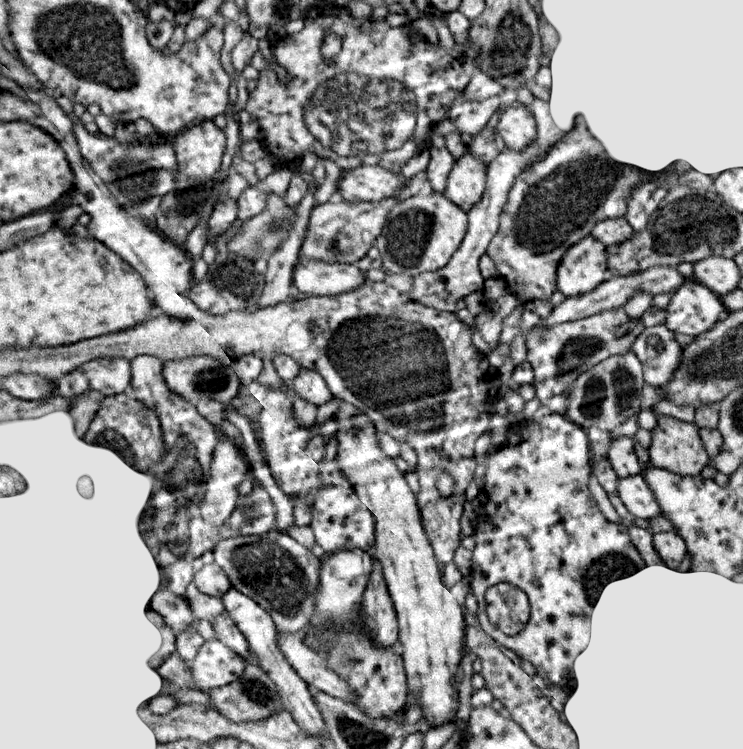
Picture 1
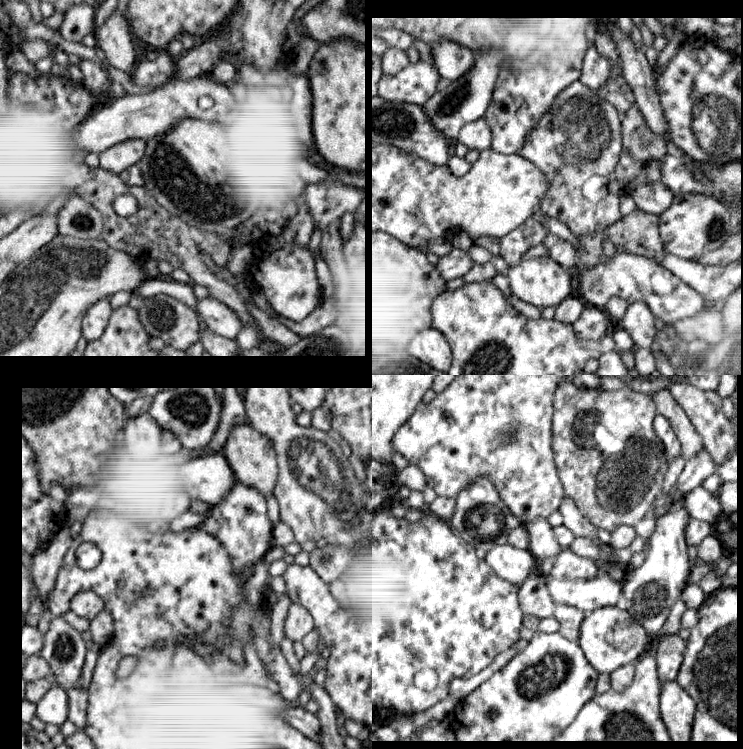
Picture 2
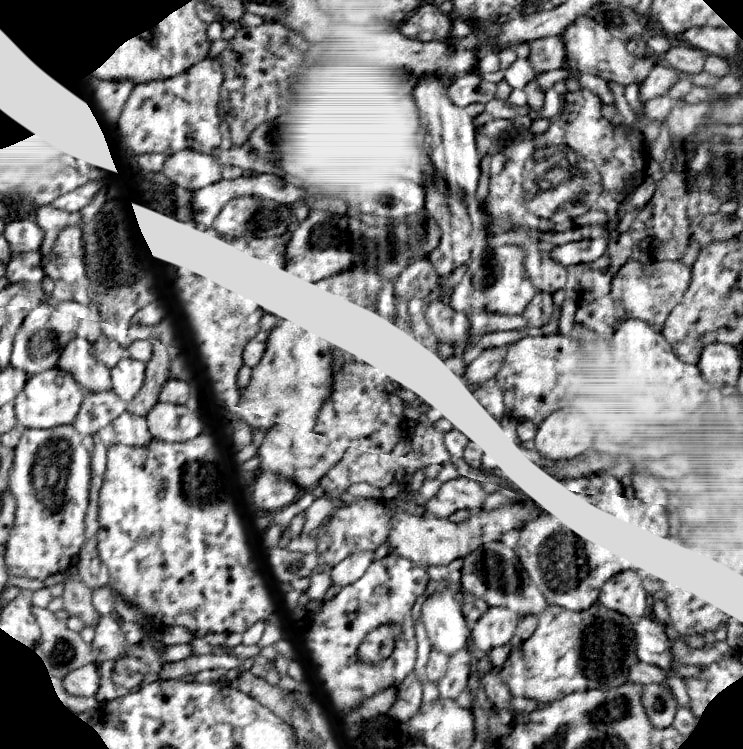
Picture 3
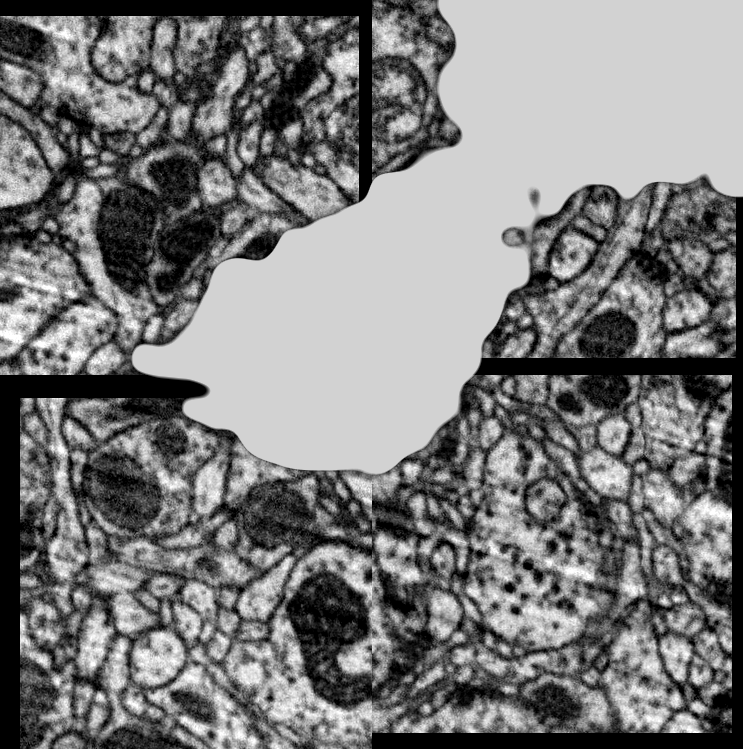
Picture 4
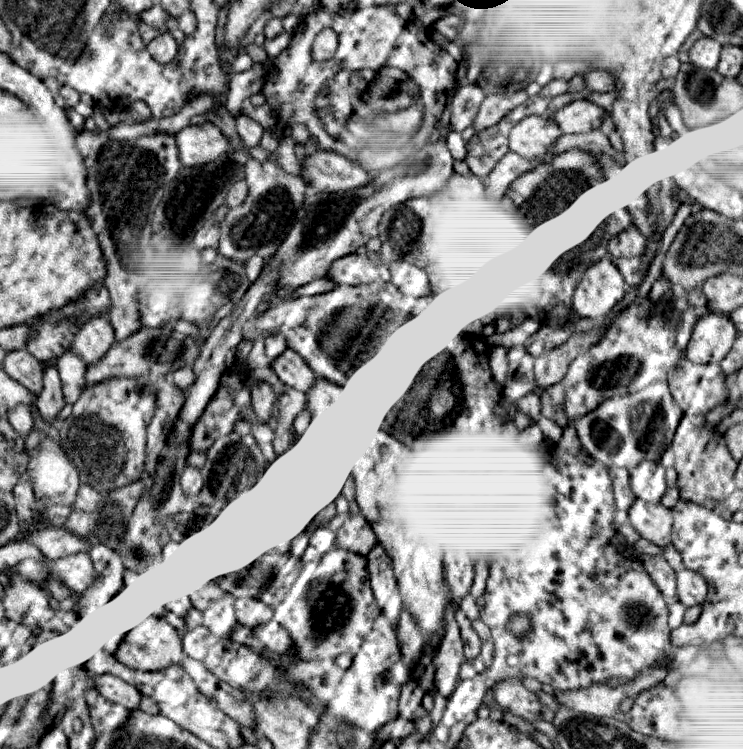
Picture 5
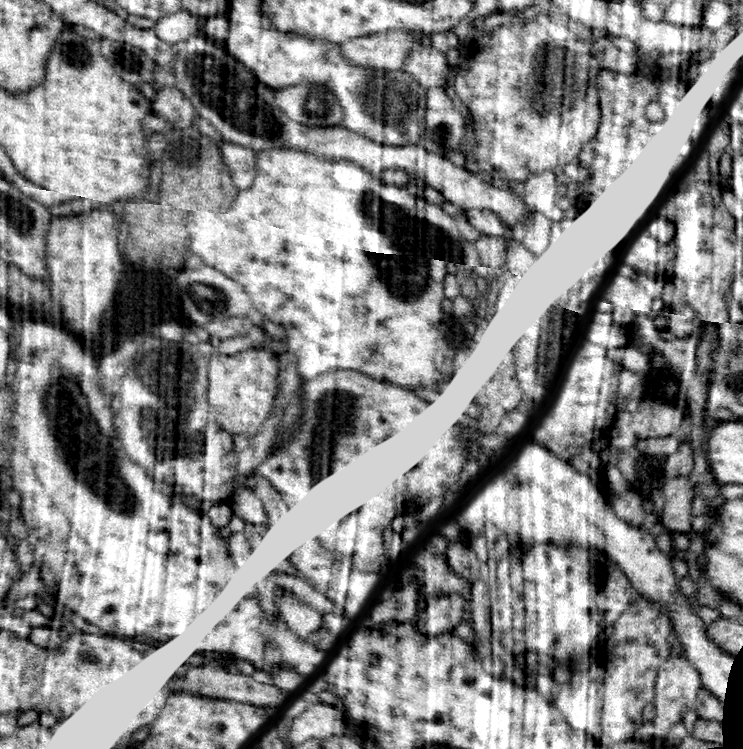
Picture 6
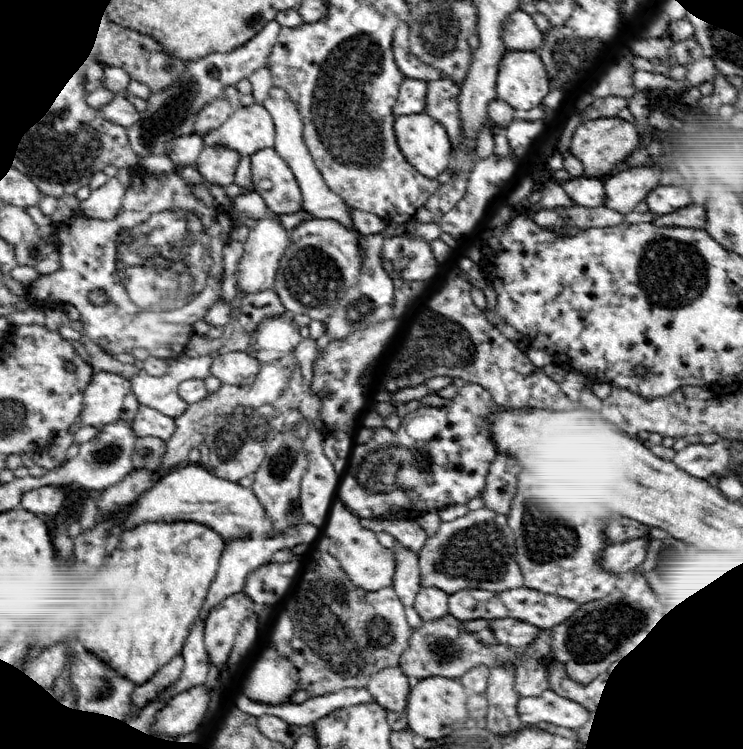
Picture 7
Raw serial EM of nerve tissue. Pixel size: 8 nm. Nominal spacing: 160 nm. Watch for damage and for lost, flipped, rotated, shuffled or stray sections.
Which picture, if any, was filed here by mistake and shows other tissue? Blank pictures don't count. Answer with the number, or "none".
6

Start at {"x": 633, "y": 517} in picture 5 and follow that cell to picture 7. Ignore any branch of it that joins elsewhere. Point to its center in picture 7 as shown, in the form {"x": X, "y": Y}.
{"x": 625, "y": 191}

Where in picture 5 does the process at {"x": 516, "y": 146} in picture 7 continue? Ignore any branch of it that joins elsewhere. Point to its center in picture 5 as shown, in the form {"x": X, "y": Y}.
{"x": 696, "y": 389}

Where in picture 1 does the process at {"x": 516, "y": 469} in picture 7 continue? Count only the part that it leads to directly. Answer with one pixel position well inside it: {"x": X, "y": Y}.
{"x": 375, "y": 675}

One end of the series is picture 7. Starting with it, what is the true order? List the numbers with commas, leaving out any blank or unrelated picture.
7, 1, 5, 4, 3, 2

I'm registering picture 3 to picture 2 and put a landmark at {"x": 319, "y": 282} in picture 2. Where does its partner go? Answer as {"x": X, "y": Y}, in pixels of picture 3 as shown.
{"x": 157, "y": 79}

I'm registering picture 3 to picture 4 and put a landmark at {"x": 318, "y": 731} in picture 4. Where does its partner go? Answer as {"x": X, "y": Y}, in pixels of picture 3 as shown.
{"x": 113, "y": 568}

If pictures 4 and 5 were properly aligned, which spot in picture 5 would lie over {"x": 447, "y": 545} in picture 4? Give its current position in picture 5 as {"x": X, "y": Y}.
{"x": 467, "y": 573}

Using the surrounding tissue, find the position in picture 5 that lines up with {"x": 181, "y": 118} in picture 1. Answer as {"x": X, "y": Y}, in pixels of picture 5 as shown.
{"x": 174, "y": 109}

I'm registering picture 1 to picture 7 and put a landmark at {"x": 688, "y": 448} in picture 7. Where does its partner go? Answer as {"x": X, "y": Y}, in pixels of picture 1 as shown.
{"x": 489, "y": 703}

